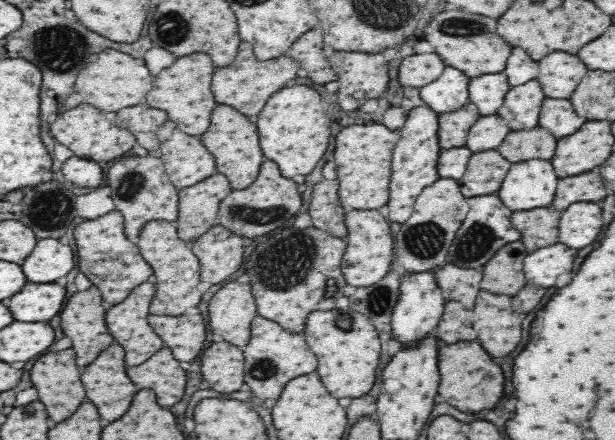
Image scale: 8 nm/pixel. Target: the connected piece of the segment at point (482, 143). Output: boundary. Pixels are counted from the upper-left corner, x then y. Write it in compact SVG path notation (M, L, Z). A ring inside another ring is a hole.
M500 115L478 117L478 122L474 122L469 130L466 146L472 152L498 148L510 131L511 128L504 118L500 118Z

